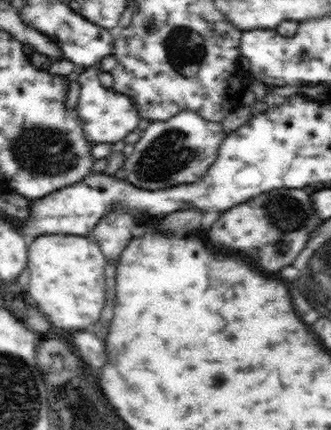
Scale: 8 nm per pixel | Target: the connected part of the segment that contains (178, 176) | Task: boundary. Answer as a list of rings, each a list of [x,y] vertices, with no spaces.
[[[190,109],[167,120],[153,120],[143,131],[135,149],[125,161],[124,181],[148,191],[198,182],[217,161],[226,132],[218,120],[209,120]]]

